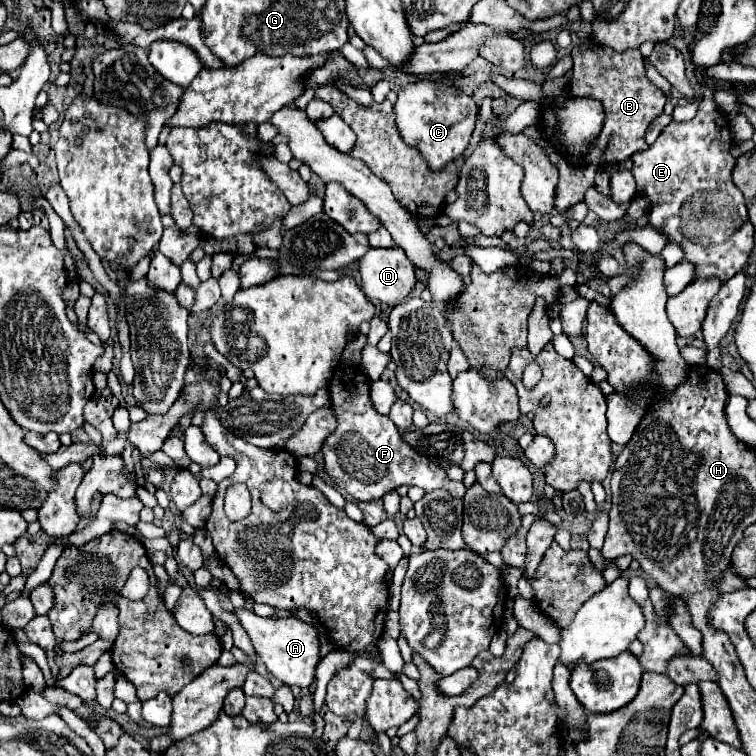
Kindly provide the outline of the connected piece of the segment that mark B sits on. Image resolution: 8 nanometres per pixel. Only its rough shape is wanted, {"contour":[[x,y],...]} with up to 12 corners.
{"contour":[[574,47],[570,95],[604,105],[588,161],[648,149],[666,95],[638,49]]}

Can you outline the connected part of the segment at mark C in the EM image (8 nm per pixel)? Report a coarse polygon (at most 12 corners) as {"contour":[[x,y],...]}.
{"contour":[[430,79],[398,91],[396,125],[432,169],[468,147],[478,107]]}

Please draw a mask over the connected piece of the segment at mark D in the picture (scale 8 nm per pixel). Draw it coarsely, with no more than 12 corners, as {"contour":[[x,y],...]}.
{"contour":[[400,247],[368,249],[362,291],[396,305],[416,285]]}

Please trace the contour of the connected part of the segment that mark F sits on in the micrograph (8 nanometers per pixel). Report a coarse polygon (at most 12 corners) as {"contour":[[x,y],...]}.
{"contour":[[360,365],[328,383],[324,471],[356,501],[402,485],[466,487],[418,455]]}

